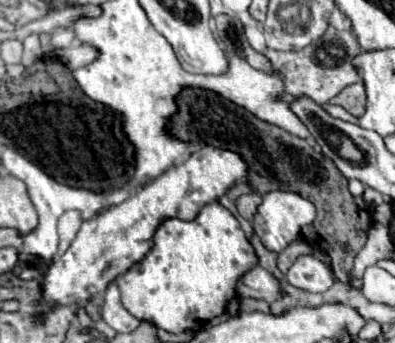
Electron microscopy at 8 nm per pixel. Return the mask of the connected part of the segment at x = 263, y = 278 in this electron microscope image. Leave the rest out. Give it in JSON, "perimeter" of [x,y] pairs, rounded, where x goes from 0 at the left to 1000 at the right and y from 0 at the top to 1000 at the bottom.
{"perimeter":[[[643,776],[628,799],[618,799],[603,816],[603,857],[613,869],[653,869],[673,880],[694,880],[719,863],[704,816],[663,776]]]}

